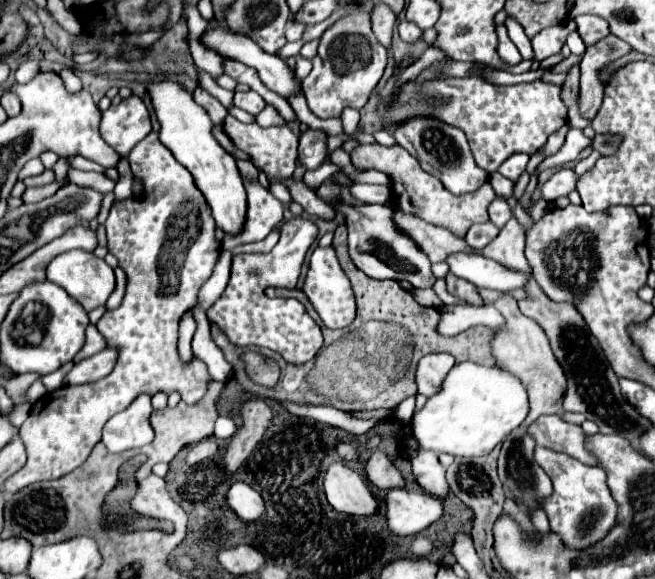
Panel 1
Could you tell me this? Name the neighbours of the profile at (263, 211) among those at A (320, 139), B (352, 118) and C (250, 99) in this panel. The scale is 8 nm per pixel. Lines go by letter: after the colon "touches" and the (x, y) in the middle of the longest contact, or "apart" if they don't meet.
A: apart
B: apart
C: apart

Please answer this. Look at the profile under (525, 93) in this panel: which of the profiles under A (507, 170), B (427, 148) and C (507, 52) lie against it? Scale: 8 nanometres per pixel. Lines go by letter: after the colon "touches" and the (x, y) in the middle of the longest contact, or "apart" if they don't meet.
A: touches (511, 155)
B: touches (448, 125)
C: apart

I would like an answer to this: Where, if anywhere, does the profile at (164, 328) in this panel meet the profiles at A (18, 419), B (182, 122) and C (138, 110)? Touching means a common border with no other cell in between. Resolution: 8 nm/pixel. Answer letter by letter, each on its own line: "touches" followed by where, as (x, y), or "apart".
A: touches (27, 417)
B: touches (191, 175)
C: touches (137, 143)

